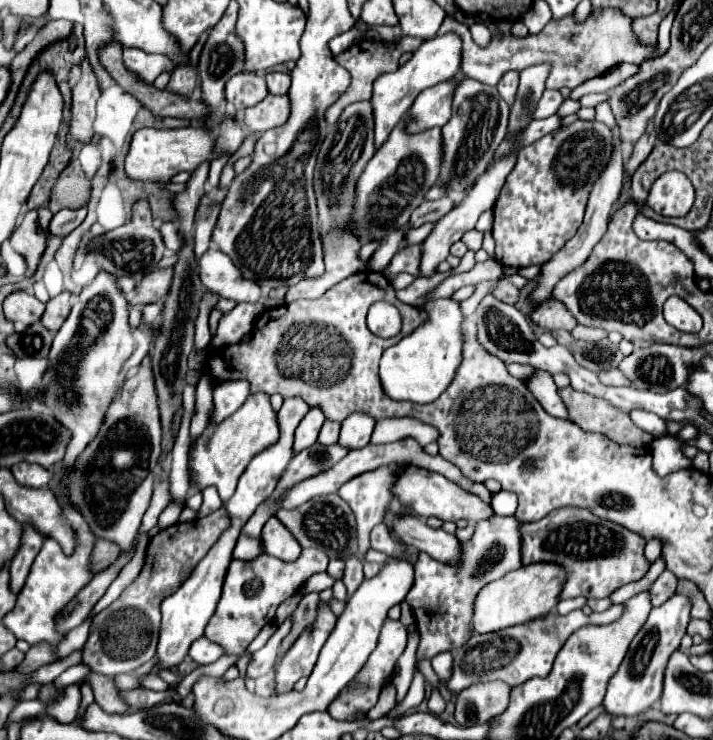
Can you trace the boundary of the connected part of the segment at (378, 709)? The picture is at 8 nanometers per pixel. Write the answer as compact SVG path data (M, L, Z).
M385 686L379 696L379 702L367 714L371 720L375 720L375 718L385 716L393 706L395 706L395 686Z

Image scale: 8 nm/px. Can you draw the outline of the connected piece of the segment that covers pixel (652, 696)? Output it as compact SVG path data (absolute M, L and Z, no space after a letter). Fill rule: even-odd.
M679 594L671 596L665 604L651 610L647 622L643 624L639 634L633 638L625 660L621 662L619 670L611 676L611 680L607 684L607 692L601 702L601 706L607 714L611 714L613 718L639 716L639 714L647 712L661 698L667 656L671 656L671 652L675 648L679 648L679 642L685 636L687 624L691 620L689 610L691 610L689 600Z

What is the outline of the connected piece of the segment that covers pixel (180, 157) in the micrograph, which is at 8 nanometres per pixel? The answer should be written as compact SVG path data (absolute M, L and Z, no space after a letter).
M187 126L177 130L159 130L159 128L141 128L133 134L129 152L125 156L125 174L131 180L141 182L167 182L177 172L193 172L203 160L211 160L211 148L215 134L207 132L201 126Z

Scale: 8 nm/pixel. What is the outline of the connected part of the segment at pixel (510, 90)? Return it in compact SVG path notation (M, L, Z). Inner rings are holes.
M507 72L501 82L497 84L497 90L501 94L501 98L507 102L507 104L513 104L515 102L515 94L519 90L519 74L517 72Z

